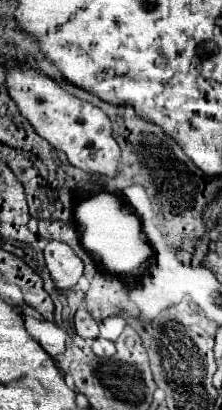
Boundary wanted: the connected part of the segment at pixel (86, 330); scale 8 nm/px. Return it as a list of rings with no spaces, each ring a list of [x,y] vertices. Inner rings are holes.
[[[79,308],[75,314],[75,332],[85,340],[95,340],[99,336],[99,326],[85,308]]]

